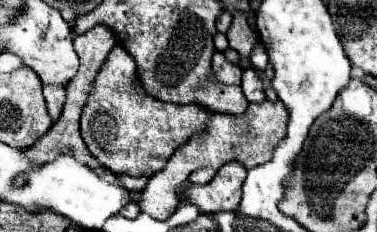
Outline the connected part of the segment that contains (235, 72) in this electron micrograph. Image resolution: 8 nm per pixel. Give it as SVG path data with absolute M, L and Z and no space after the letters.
M219 51L213 55L213 71L215 71L215 77L221 83L227 83L227 85L239 85L241 83L243 69L235 63L229 63L225 59L225 55L219 53Z

